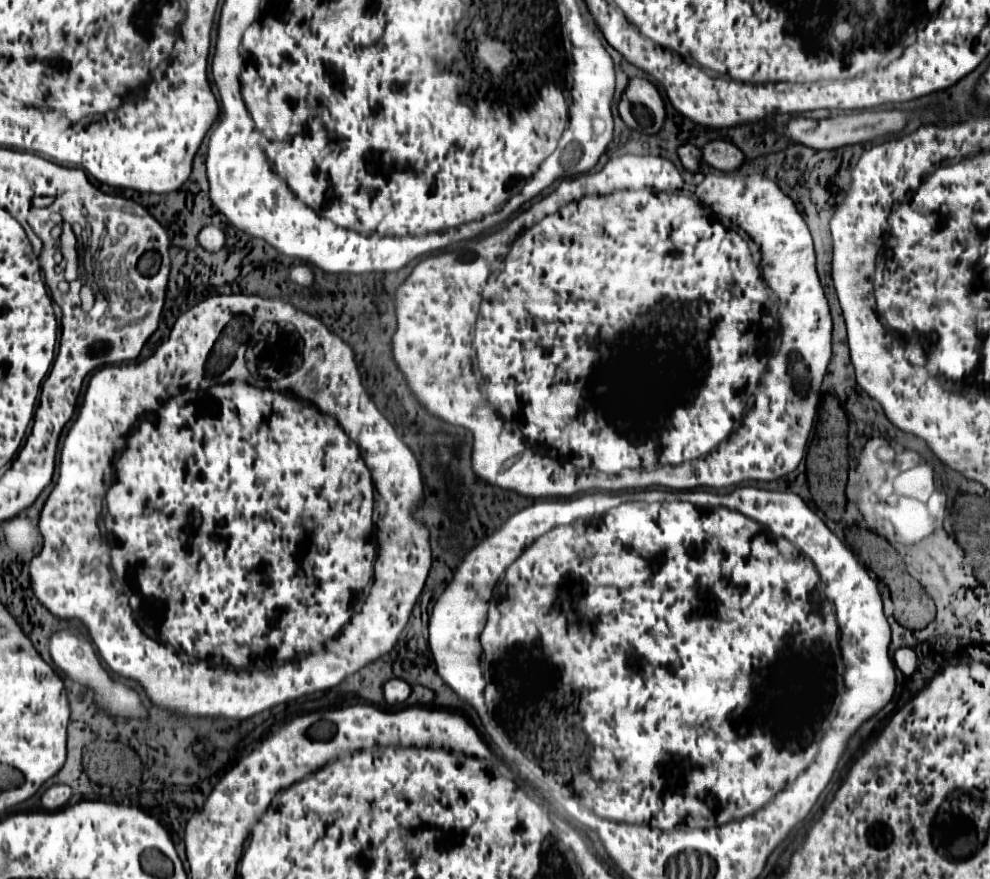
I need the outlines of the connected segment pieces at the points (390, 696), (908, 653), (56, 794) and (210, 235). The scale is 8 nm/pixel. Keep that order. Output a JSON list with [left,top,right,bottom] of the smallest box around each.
[[384,679,410,705],[894,647,916,677],[42,785,72,811],[198,225,224,253]]

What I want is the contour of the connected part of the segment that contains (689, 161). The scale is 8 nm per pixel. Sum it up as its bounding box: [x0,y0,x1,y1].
[678,145,702,173]

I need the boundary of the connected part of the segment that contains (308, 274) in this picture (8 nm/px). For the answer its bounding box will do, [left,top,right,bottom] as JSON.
[290,263,314,287]

